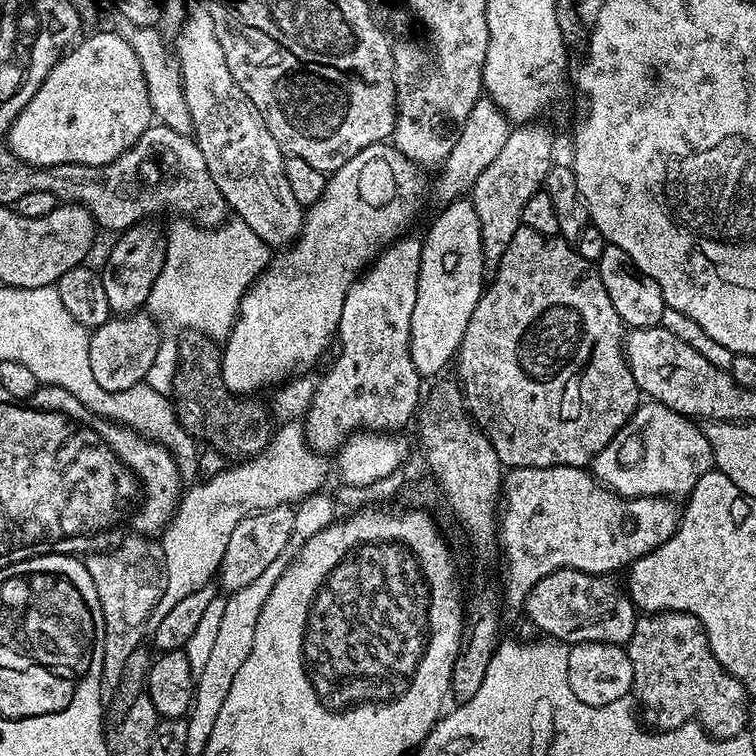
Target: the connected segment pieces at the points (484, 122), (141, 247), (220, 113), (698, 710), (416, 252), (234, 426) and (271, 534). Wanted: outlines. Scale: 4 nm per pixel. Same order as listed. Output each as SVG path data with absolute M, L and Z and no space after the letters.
M481 98L474 106L474 110L470 110L466 118L466 126L462 126L462 134L454 150L445 158L439 169L441 172L436 180L436 192L441 196L441 201L451 202L471 193L478 174L482 174L482 170L486 170L486 166L490 166L490 162L498 158L502 146L506 146L509 131L510 121L502 109L493 100Z
M141 222L133 228L126 228L115 237L116 245L108 252L108 261L102 267L102 286L106 286L106 302L110 302L110 310L116 316L131 316L139 313L150 298L151 287L162 274L166 236L155 228L155 223Z
M203 3L196 4L187 9L184 13L184 20L178 25L180 37L177 38L176 44L174 40L174 51L177 59L180 61L180 77L184 83L184 93L186 94L186 104L190 110L192 118L193 137L199 149L202 150L202 156L206 160L207 169L217 183L218 190L225 196L229 209L239 219L246 222L246 226L250 226L250 230L254 230L254 234L258 234L258 238L262 238L265 244L273 249L280 250L285 246L291 245L304 229L305 209L300 207L298 198L294 198L293 191L290 190L290 182L286 180L286 170L284 169L284 161L286 153L283 148L278 146L278 142L274 138L274 134L270 134L270 130L266 126L266 122L262 122L262 114L258 114L258 110L254 106L254 102L250 102L250 98L246 98L246 94L242 94L242 86L238 86L238 82L234 82L234 74L230 74L230 66L226 66L226 54L222 54L222 42L218 42L218 33L214 30L214 18L210 18L210 10Z
M685 612L641 615L626 649L633 663L632 692L641 705L644 703L652 711L657 729L698 722L708 735L718 740L728 740L747 729L744 727L748 724L748 691L714 658L698 618Z
M401 238L389 244L378 259L352 285L346 296L340 319L338 348L340 357L332 369L318 380L312 404L302 423L304 431L317 452L336 454L353 433L367 430L369 433L396 434L408 424L408 419L417 415L422 404L420 383L422 377L410 358L410 320L414 318L414 306L418 302L420 259L424 245L419 239Z
M203 335L194 339L179 341L179 364L171 393L178 422L195 441L225 458L260 455L268 447L274 431L269 409L255 404L255 399L241 398L228 389L222 378L222 348L217 341Z
M292 506L271 508L265 512L256 512L253 516L242 518L238 526L234 526L234 534L230 534L230 542L226 546L226 554L222 554L218 584L225 593L231 594L250 586L254 578L259 578L266 571L266 566L286 550L286 542L290 542L290 530L294 530L296 509Z

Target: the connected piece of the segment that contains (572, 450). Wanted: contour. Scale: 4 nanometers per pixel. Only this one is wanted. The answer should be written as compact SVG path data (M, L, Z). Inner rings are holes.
M521 226L510 238L510 246L506 246L506 254L502 254L500 265L494 269L493 278L485 287L480 296L478 306L474 306L474 314L470 314L470 322L466 326L466 334L462 334L460 350L454 357L454 368L460 371L459 379L462 381L462 391L467 404L478 402L476 398L476 388L480 384L492 384L494 388L504 388L502 390L502 402L506 406L506 420L504 426L506 430L496 436L498 440L498 458L505 469L514 468L583 468L587 469L595 460L596 456L603 448L609 447L613 443L612 439L623 430L628 424L631 416L637 415L642 403L642 393L638 382L634 382L634 374L630 374L630 366L627 358L624 357L624 342L626 339L626 325L620 319L618 310L614 310L614 302L610 302L610 294L606 294L606 286L602 286L600 269L595 263L587 261L569 241L560 236L543 236L538 234L538 230L530 230ZM516 352L534 352L534 368L544 368L546 370L546 382L542 386L532 386L532 390L522 390L518 386L526 386L526 376L522 374L524 368L518 368L518 358Z

